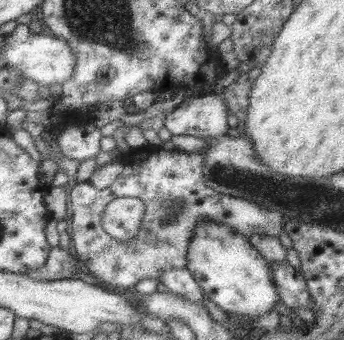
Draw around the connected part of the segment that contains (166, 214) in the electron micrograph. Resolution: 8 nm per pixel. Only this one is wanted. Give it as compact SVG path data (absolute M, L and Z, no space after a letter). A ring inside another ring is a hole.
M159 146L132 148L131 162L112 186L99 189L89 180L73 184L72 208L73 251L87 273L101 284L130 290L139 280L152 278L161 288L160 276L169 269L185 268L188 250L196 228L202 222L228 224L249 238L255 233L278 236L283 230L279 212L267 210L257 202L222 194L206 182L206 158L203 153L169 152ZM123 197L137 197L147 207L138 236L122 242L113 238L103 226L102 217L111 202Z

